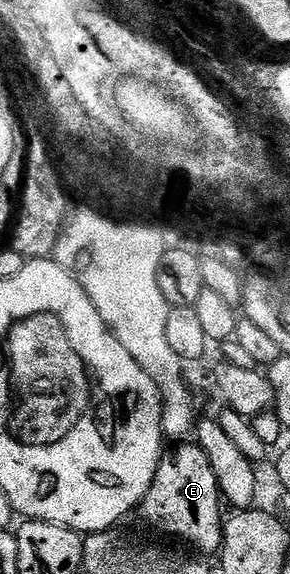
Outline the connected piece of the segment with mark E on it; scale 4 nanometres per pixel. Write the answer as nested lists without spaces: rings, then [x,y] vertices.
[[[186,441],[163,454],[156,469],[156,477],[142,498],[140,512],[142,519],[150,527],[163,531],[166,535],[175,535],[186,543],[191,543],[198,551],[222,550],[223,500],[220,498],[216,473],[208,465],[208,457],[193,442]]]

